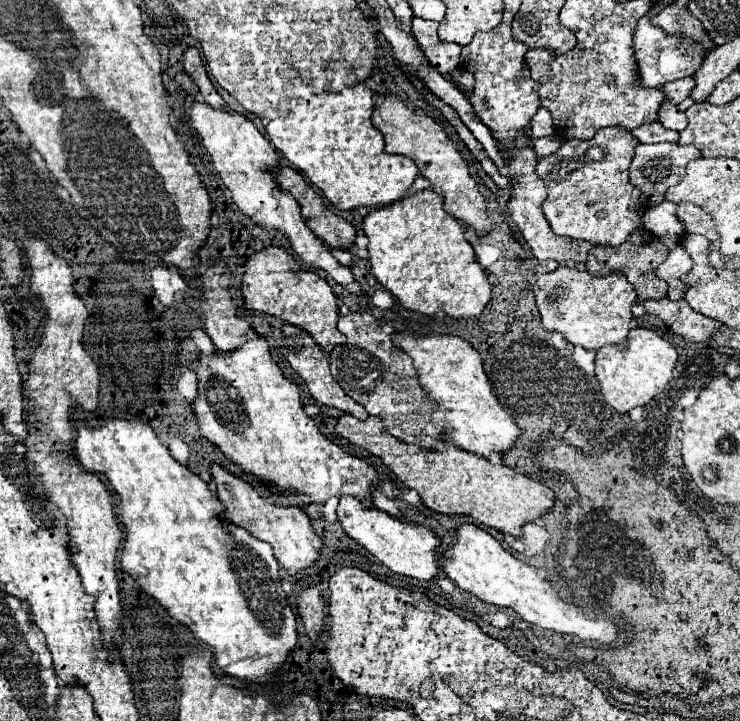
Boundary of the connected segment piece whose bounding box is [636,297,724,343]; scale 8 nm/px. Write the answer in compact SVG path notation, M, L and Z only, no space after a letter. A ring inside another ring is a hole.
M662 297L662 299L646 299L636 303L644 305L646 313L660 317L676 335L692 343L704 343L724 327L720 321L696 313L684 299L670 301L668 297Z

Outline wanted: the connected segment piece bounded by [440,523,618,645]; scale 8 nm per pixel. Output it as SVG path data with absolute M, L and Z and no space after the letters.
M466 523L454 531L454 543L440 555L440 567L460 589L476 595L486 603L512 607L524 621L538 627L570 633L580 639L598 641L602 645L608 645L618 637L618 627L614 621L588 619L580 609L562 601L552 585L538 577L534 567L508 553L498 539L474 523Z

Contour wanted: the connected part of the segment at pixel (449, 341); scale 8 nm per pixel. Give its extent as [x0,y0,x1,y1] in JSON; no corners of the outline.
[392,331,520,457]

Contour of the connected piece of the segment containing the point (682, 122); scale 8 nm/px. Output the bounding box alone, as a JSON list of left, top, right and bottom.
[658,103,686,131]

